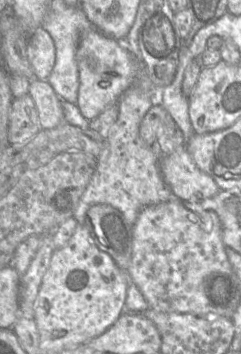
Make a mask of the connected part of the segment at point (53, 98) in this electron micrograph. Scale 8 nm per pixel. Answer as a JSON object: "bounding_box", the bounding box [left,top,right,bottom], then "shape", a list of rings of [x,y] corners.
{"bounding_box":[29,79,66,129],"shape":[[[32,79],[29,95],[36,105],[42,129],[52,129],[66,122],[61,105],[62,100],[48,81]]]}

